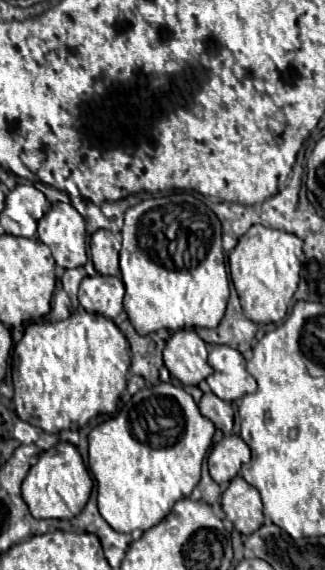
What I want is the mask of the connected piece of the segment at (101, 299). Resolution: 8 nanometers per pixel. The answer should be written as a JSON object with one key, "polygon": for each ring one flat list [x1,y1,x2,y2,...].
{"polygon":[[84,277,78,301,88,313,98,313,108,319,114,319,122,311,122,297,124,297,124,283,120,277]]}

